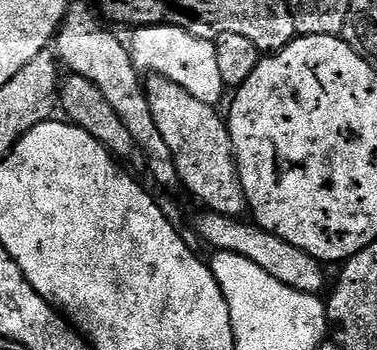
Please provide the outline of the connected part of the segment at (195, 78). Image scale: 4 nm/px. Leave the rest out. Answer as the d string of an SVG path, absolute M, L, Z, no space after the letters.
M143 25L133 30L134 38L128 41L130 58L139 71L166 77L172 83L184 87L188 95L196 95L204 103L219 104L224 86L220 79L220 66L216 63L216 47L213 41L205 41L186 29L175 25Z

